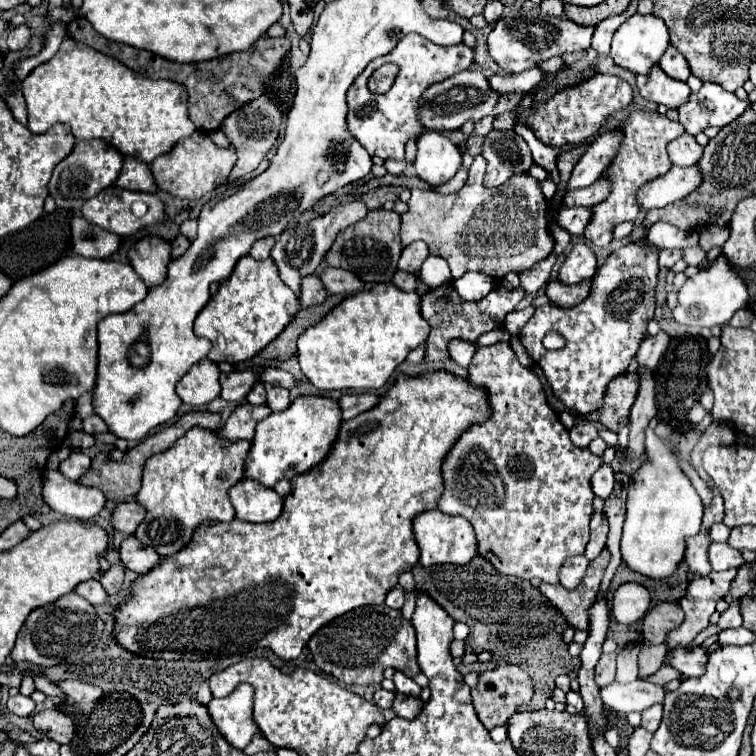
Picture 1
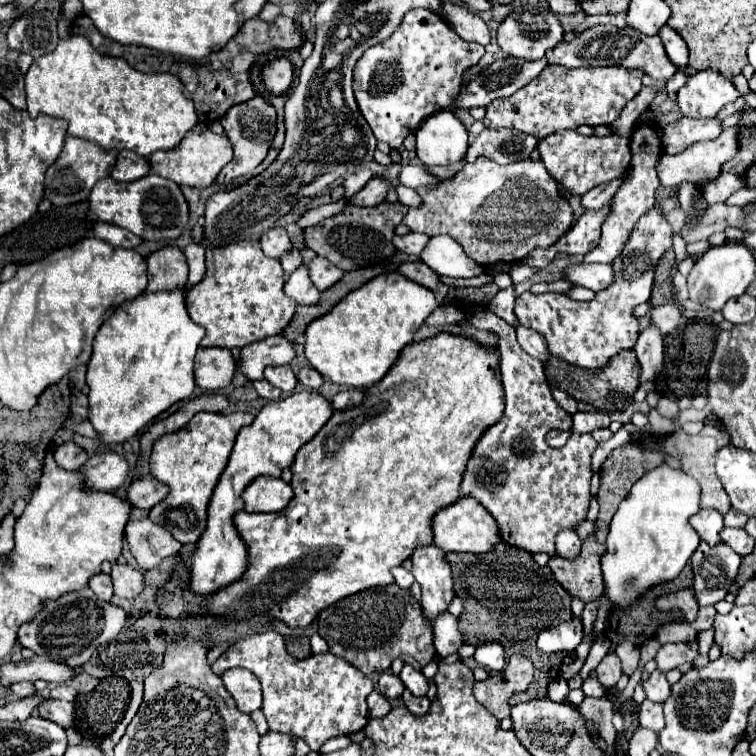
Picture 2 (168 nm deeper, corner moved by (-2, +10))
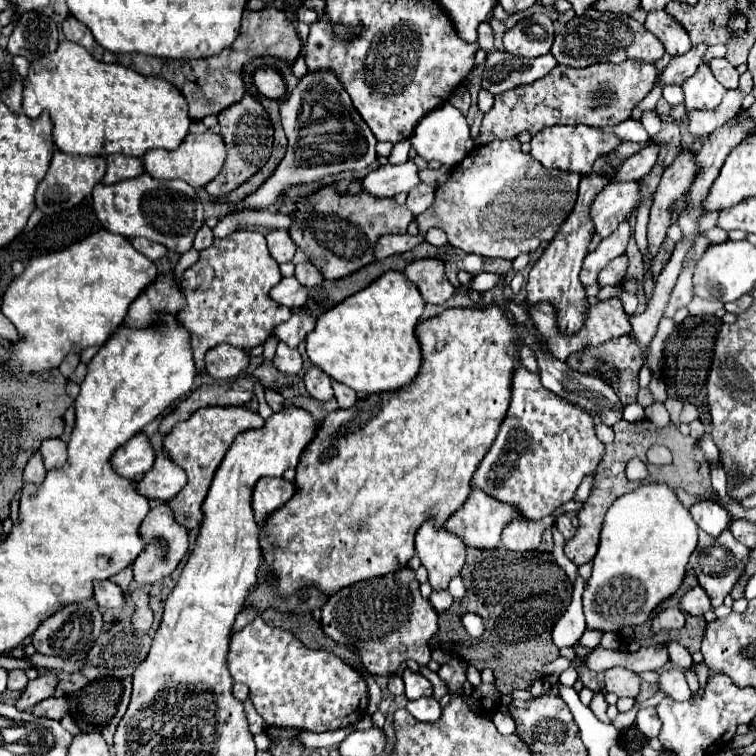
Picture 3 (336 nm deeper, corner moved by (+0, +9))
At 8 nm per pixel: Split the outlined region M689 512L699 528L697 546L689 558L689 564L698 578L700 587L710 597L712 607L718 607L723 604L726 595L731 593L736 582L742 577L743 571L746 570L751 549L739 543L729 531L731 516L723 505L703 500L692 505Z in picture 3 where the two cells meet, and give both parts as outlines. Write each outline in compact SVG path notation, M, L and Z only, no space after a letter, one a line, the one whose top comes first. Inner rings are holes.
M710 500L695 503L689 512L698 528L711 537L721 535L722 531L729 528L731 522L731 516L726 512L725 507Z
M729 528L722 531L718 537L711 537L702 529L699 529L698 536L697 546L689 558L689 564L698 578L700 587L710 597L712 607L718 607L723 604L726 595L731 593L736 582L742 577L743 571L746 570L751 549L739 543L731 534Z

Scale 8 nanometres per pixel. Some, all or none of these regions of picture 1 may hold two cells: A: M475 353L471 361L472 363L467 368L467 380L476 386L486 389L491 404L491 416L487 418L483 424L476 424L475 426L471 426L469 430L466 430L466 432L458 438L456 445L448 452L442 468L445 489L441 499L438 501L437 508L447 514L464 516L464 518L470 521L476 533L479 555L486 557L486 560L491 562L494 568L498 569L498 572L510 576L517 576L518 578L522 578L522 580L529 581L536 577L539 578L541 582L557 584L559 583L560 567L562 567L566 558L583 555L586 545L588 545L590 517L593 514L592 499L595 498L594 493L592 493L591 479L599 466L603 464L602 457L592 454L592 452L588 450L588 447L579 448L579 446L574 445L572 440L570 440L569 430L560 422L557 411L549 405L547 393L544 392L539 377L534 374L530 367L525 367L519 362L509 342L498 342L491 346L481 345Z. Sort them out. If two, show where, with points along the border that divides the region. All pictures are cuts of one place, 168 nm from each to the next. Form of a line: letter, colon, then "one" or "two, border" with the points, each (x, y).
A: one

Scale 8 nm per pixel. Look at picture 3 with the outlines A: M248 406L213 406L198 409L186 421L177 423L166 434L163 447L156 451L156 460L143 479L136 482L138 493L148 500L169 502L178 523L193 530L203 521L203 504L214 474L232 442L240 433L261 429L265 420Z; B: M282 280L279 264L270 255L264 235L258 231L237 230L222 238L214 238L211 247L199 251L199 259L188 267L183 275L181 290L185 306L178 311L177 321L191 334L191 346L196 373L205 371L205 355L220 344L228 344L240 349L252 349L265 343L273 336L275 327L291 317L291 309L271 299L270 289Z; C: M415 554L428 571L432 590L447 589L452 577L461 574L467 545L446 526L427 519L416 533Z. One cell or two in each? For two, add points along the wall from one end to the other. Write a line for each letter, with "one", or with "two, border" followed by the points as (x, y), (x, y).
A: two, border (163, 447), (169, 458), (186, 475), (184, 486), (169, 502)
B: one
C: one

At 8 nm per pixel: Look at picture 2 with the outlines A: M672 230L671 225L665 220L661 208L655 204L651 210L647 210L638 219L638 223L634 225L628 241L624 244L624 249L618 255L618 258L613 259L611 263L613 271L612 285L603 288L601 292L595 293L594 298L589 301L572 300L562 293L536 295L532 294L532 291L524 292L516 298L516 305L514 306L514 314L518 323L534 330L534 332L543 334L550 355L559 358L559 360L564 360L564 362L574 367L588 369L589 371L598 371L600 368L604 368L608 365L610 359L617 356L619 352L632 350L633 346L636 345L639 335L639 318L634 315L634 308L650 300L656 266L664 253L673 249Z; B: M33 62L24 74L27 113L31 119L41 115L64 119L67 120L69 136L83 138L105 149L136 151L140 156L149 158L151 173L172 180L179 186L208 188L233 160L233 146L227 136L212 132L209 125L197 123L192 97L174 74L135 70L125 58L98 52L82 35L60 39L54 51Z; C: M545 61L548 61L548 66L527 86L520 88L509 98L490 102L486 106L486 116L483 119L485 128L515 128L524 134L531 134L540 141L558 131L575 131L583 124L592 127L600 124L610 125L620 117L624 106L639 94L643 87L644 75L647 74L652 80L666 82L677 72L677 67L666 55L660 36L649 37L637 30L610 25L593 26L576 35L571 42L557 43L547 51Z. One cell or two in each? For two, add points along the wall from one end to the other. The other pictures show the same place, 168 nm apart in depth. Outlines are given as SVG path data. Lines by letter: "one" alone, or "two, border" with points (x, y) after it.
A: one
B: two, border (197, 123), (173, 147), (154, 151), (148, 157)
C: two, border (548, 65), (556, 64), (571, 68), (582, 66), (621, 66), (637, 68), (644, 74)

